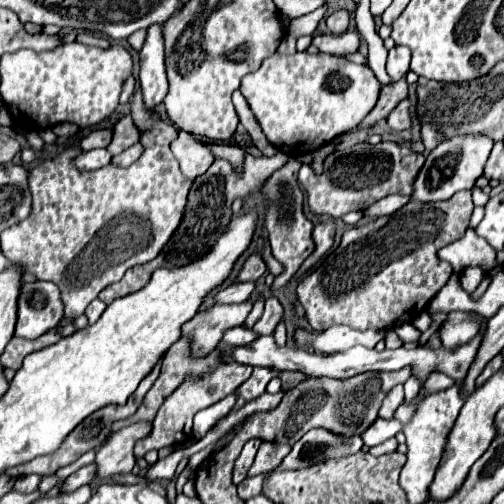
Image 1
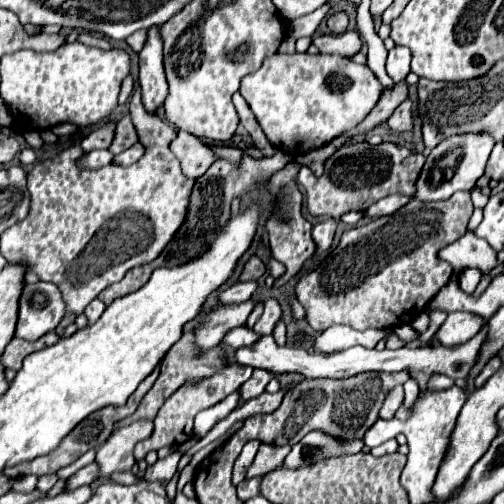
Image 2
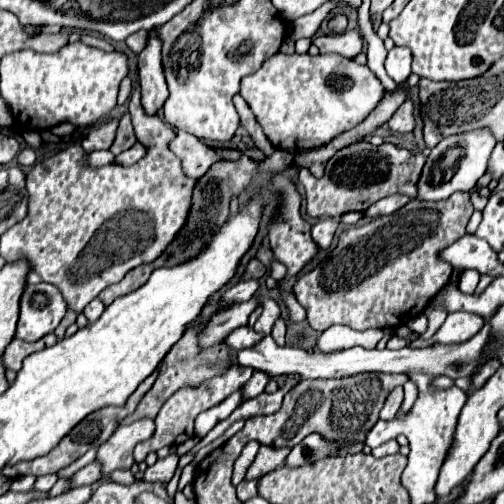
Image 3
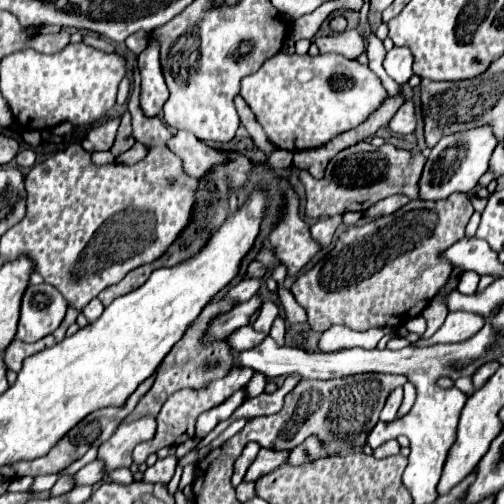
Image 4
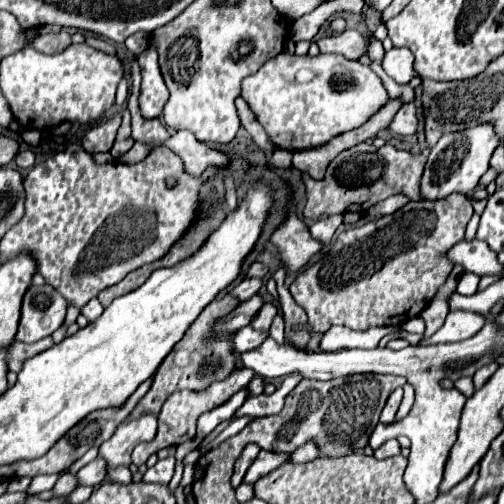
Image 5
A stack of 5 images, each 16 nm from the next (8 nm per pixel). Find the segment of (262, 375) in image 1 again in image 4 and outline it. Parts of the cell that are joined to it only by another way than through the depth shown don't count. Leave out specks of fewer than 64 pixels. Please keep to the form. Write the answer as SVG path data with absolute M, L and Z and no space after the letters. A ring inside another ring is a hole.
M256 372L254 378L248 382L246 392L248 392L248 396L258 396L258 394L264 392L264 386L266 386L266 378L264 376L258 376L258 372Z

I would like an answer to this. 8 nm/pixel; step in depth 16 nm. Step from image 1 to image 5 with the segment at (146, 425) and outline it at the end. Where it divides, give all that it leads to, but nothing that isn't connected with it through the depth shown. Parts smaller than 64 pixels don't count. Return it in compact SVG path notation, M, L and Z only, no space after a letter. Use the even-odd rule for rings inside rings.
M142 414L140 418L122 422L120 428L116 428L114 436L100 446L100 456L108 462L108 468L116 468L120 464L130 466L130 454L134 446L152 440L156 436L156 428L156 414Z

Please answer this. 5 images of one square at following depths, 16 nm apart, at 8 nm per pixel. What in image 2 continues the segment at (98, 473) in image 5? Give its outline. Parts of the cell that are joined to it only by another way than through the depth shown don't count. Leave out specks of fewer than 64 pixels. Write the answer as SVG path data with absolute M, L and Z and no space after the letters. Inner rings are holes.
M92 462L84 468L80 468L74 476L68 478L68 490L74 490L78 486L84 486L84 484L92 484L100 476L98 472L98 462Z

